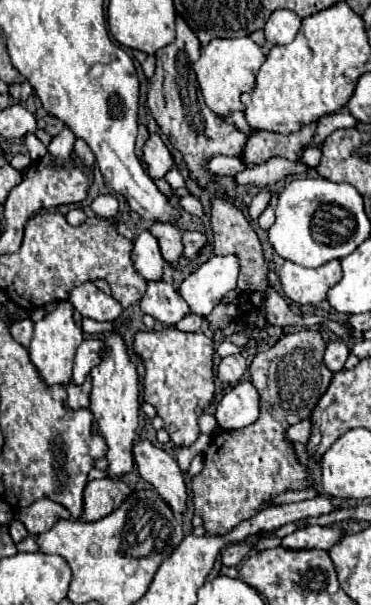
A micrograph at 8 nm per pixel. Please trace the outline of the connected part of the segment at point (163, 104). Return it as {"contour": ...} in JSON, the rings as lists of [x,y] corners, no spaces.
{"contour":[[[178,17],[176,19],[176,39],[174,43],[156,51],[156,73],[150,79],[148,89],[148,107],[162,133],[168,135],[174,149],[180,151],[186,169],[190,171],[190,179],[194,179],[202,189],[212,183],[212,173],[208,171],[208,161],[216,155],[240,157],[248,135],[238,127],[228,125],[218,115],[214,115],[204,101],[198,99],[198,81],[192,71],[192,63],[200,55],[198,37],[190,31],[190,27]]]}

